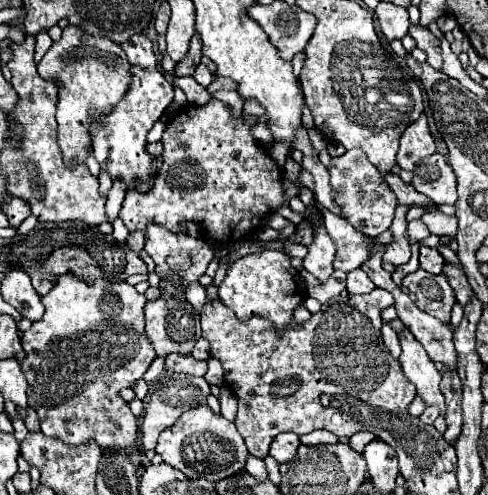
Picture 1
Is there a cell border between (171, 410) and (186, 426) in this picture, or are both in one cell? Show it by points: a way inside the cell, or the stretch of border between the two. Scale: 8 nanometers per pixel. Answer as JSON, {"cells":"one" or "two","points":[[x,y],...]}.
{"cells":"two","points":[[155,450],[159,435],[166,428],[173,426],[178,421],[178,418],[182,417],[184,412],[196,406],[207,404]]}

